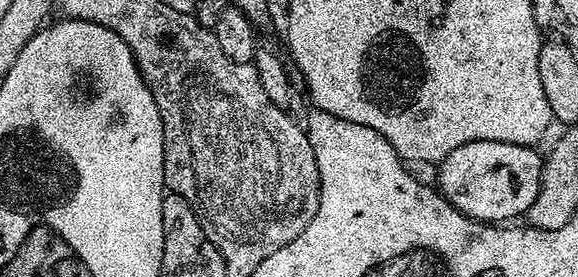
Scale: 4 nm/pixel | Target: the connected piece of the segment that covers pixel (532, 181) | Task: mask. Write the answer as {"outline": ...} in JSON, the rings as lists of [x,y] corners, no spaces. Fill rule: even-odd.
{"outline":[[[498,140],[467,142],[451,150],[451,154],[447,154],[447,158],[440,161],[441,173],[438,174],[436,183],[441,195],[464,216],[478,222],[513,222],[516,221],[513,220],[516,216],[524,217],[528,213],[541,193],[543,156],[542,153],[537,153],[537,150],[536,147],[527,144],[508,144]]]}

